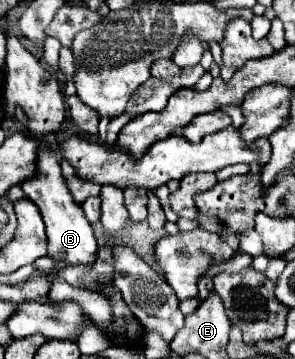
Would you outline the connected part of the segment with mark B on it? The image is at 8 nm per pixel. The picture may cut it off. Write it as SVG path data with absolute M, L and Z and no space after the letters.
M40 144L36 150L36 176L24 180L22 190L26 196L40 208L42 220L48 234L48 256L66 264L90 264L96 260L96 240L90 228L90 222L84 218L84 212L78 202L74 202L64 176L58 164L58 150L52 144Z

